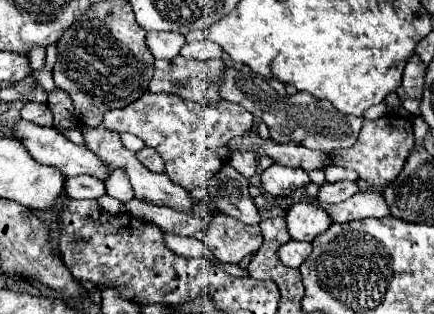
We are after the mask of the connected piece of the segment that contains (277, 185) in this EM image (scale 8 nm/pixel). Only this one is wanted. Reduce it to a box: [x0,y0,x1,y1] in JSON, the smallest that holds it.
[262,164,310,198]

